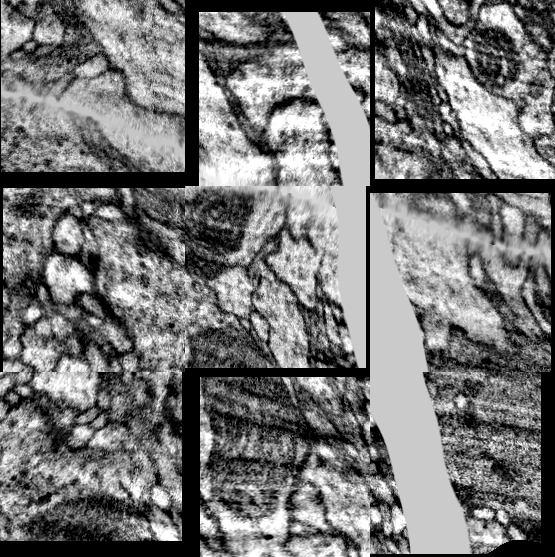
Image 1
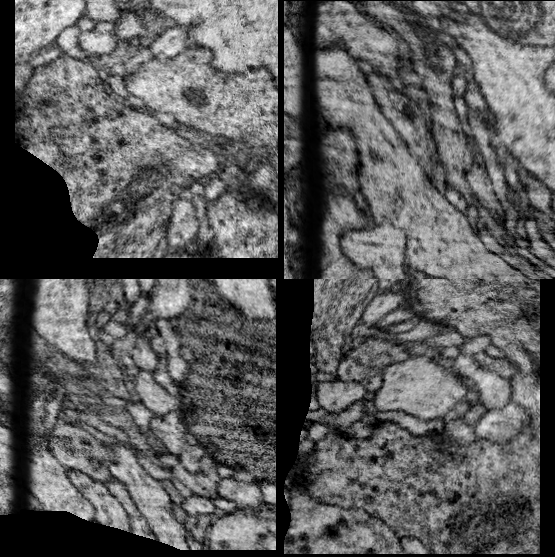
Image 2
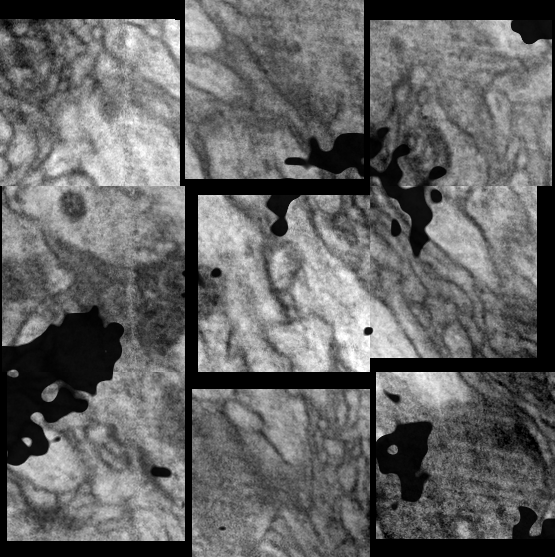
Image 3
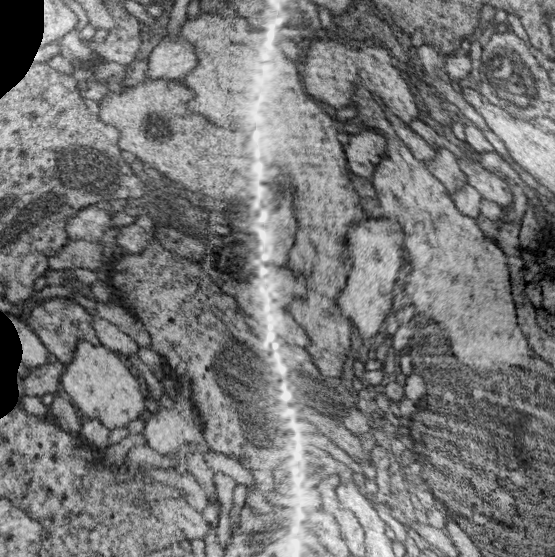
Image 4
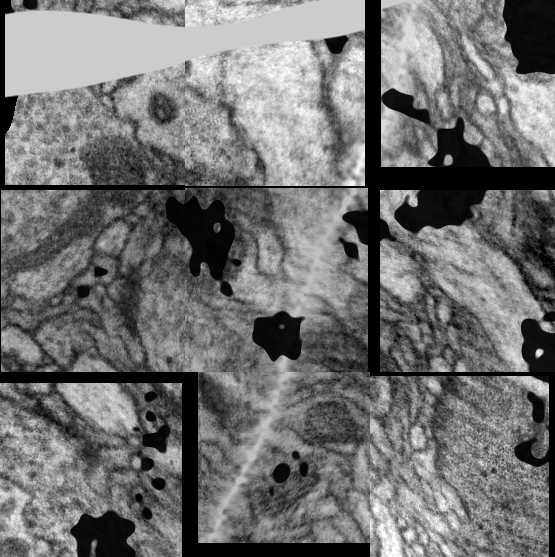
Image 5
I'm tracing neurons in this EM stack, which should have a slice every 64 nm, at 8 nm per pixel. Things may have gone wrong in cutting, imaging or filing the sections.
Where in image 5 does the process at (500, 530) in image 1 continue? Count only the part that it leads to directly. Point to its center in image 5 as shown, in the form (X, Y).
(412, 503)

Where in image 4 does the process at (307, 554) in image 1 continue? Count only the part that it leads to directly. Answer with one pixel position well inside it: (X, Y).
(326, 527)

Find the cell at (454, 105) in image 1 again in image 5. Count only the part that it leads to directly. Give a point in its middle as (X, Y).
(541, 112)

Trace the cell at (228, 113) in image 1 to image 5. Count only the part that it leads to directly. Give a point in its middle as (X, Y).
(235, 61)

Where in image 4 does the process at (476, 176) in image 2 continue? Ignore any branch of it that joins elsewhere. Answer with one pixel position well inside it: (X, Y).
(492, 189)

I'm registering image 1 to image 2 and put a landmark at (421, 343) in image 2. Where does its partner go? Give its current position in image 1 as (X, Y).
(103, 350)

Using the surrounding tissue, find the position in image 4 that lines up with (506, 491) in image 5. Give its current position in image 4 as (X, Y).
(498, 507)

